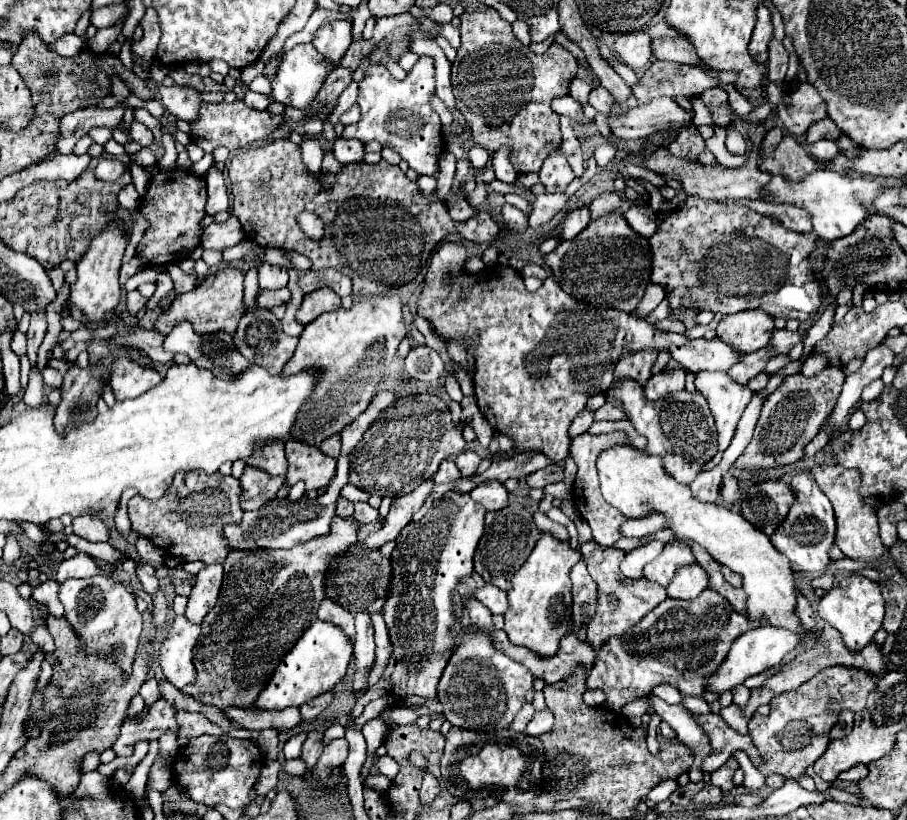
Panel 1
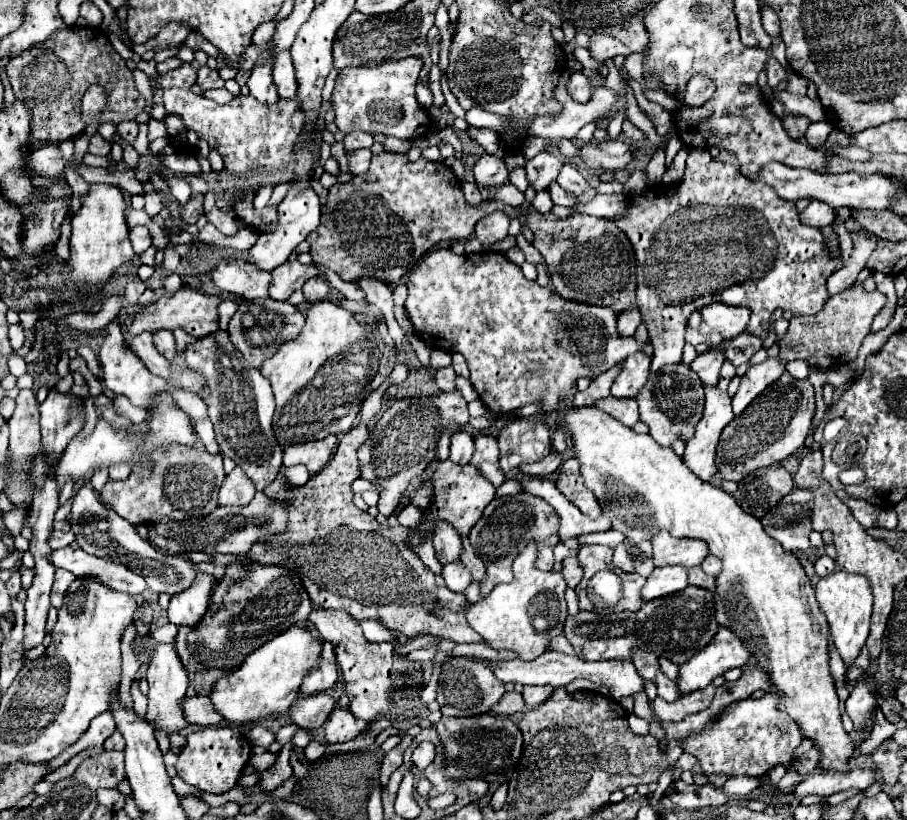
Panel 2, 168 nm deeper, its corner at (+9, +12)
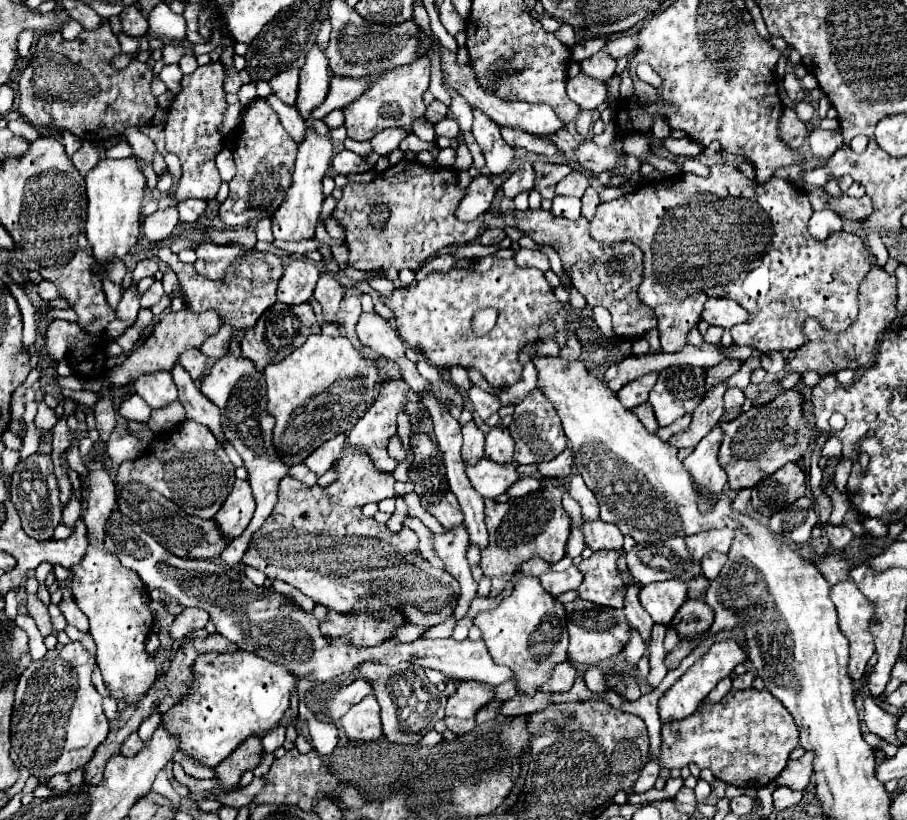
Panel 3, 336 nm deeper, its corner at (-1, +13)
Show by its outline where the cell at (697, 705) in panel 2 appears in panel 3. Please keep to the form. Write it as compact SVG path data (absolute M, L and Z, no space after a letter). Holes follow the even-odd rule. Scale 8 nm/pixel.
M726 677L726 679L722 679L722 681L710 691L710 695L704 699L704 703L716 703L716 701L720 701L730 689L732 689L732 679Z

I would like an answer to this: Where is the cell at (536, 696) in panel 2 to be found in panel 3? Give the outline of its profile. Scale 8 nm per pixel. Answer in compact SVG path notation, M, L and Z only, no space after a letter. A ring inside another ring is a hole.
M568 661L558 663L552 671L552 677L538 687L538 691L542 693L566 693L572 689L576 679L576 669L572 665L568 665Z

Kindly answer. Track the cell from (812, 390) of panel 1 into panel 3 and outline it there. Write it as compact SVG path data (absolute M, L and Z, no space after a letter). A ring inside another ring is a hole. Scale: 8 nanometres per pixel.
M788 389L776 395L770 403L760 407L752 407L740 417L722 423L724 439L720 445L718 461L728 473L728 487L730 489L744 489L754 487L760 479L768 477L770 473L778 471L782 465L790 461L798 461L804 451L808 449L812 429L804 419L804 395L798 389ZM788 433L796 435L794 445L786 445L784 437Z

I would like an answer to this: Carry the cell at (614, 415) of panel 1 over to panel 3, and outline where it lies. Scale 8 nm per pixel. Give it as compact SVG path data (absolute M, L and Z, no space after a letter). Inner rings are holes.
M642 403L642 405L634 407L632 413L642 421L642 425L644 425L650 433L654 433L654 431L658 429L658 423L656 423L656 417L654 417L654 411L652 411L652 405L650 405L650 403Z

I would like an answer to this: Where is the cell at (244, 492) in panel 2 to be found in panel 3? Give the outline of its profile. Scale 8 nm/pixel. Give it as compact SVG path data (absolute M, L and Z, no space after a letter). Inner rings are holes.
M236 479L228 499L224 501L222 509L216 513L216 523L228 539L238 537L250 523L252 513L256 509L254 495L250 493L250 485L246 479Z

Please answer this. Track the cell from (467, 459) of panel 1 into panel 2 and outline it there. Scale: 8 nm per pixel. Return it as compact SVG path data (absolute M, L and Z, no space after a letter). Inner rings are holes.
M456 430L452 436L452 446L450 446L450 460L456 464L468 464L474 454L474 440L468 432Z

